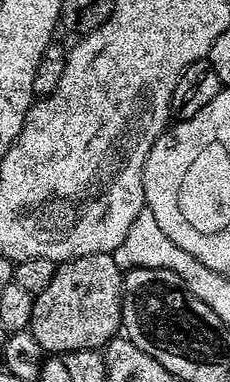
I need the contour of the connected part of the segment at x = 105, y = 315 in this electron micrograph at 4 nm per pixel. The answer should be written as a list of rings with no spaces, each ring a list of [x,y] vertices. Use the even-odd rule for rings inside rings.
[[[112,254],[108,255],[78,255],[76,259],[69,262],[62,262],[58,266],[55,277],[51,277],[51,285],[47,285],[47,289],[43,289],[43,293],[39,293],[33,300],[33,312],[31,313],[31,321],[28,330],[32,331],[35,341],[39,341],[42,352],[60,353],[63,351],[95,351],[104,348],[106,343],[118,338],[119,332],[122,330],[121,325],[121,280],[123,272],[117,268]]]

